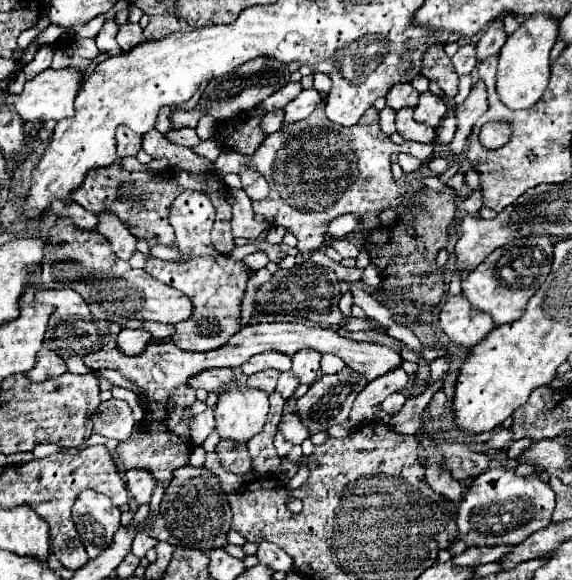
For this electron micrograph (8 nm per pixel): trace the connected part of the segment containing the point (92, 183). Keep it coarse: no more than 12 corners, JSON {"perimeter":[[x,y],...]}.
{"perimeter":[[90,170],[70,198],[116,214],[134,236],[170,246],[170,204],[202,190],[212,244],[234,248],[226,186],[214,172]]}

